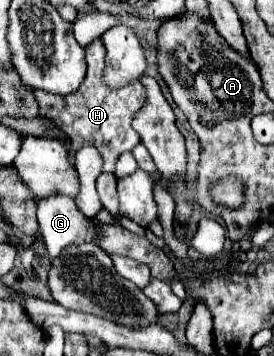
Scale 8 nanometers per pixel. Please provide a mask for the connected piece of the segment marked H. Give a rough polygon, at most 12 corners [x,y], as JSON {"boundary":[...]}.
{"boundary":[[104,43],[86,47],[88,73],[70,95],[36,91],[40,117],[94,145],[102,173],[114,175],[146,103],[142,83],[108,89]]}

